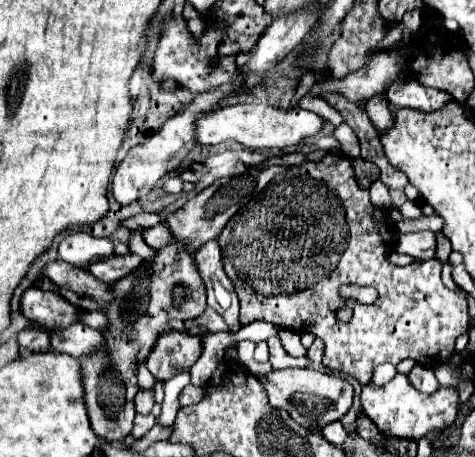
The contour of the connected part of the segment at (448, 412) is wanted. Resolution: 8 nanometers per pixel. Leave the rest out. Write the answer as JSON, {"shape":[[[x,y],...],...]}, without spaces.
{"shape":[[[397,374],[385,386],[365,386],[361,392],[361,404],[365,414],[377,424],[385,438],[409,438],[417,440],[425,436],[429,430],[443,430],[451,426],[459,414],[459,394],[451,386],[439,386],[433,394],[417,392],[405,374]]]}

